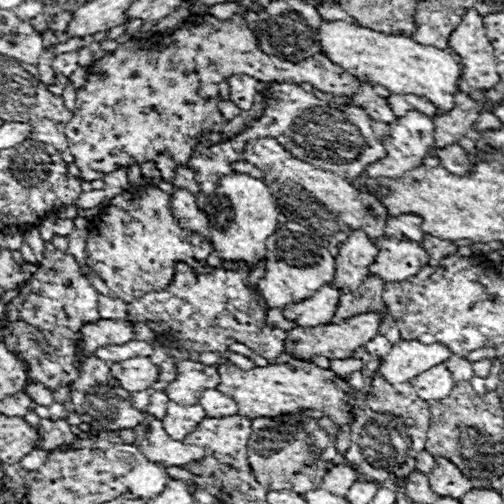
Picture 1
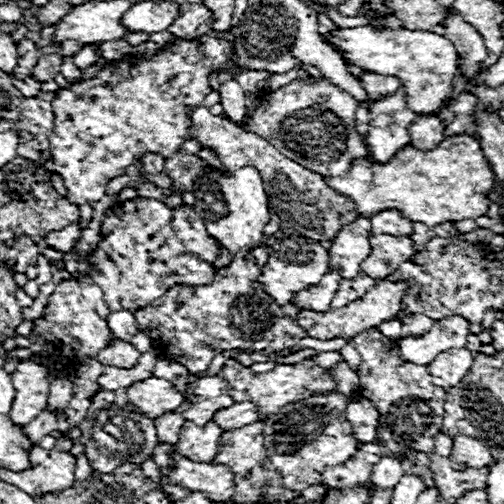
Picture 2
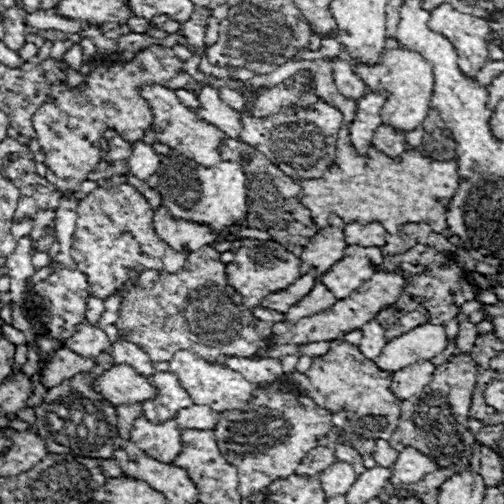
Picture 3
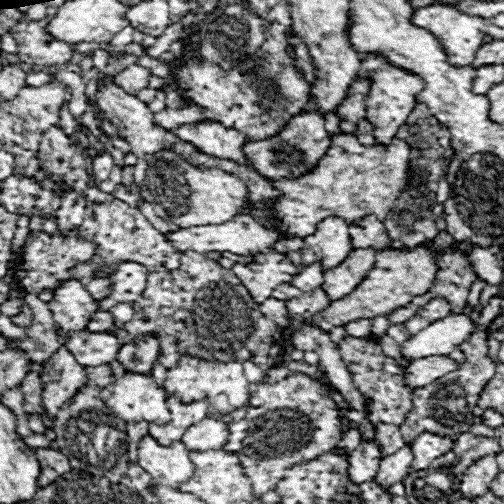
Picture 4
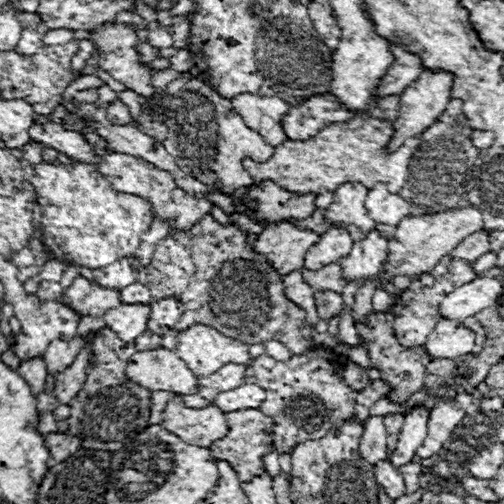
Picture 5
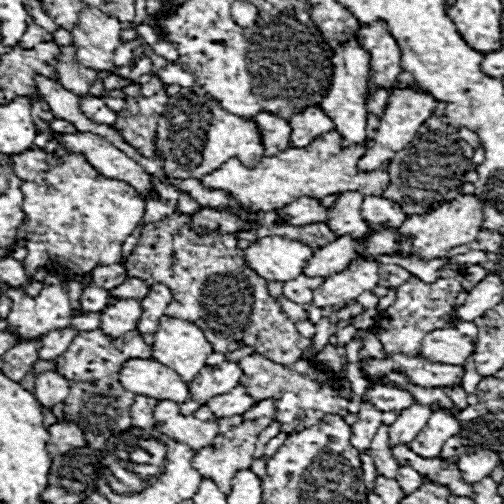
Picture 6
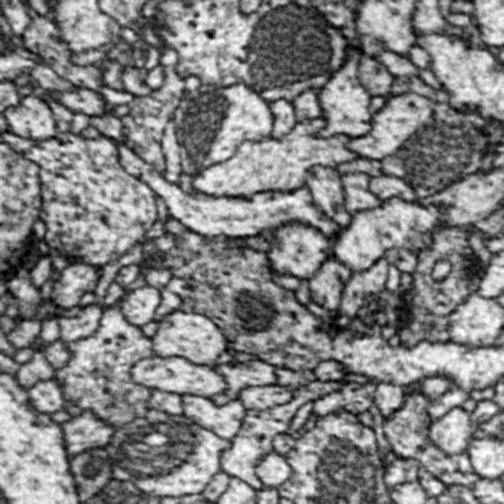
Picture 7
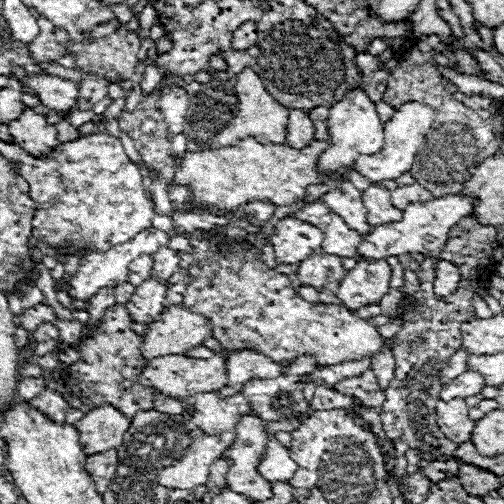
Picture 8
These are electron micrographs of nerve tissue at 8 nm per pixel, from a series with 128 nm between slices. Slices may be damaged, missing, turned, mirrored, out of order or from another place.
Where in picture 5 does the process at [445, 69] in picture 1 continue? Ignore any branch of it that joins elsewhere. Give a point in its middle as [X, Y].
[426, 100]

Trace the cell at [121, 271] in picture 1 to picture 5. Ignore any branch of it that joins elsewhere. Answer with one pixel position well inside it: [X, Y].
[182, 210]

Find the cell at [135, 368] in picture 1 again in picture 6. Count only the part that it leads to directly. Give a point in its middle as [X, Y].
[151, 378]

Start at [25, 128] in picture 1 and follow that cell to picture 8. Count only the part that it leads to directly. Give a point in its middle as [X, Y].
[31, 132]

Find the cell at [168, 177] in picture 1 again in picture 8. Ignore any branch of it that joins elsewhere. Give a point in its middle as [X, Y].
[58, 95]

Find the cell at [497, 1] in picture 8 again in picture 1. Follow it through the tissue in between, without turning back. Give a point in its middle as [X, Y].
[470, 41]

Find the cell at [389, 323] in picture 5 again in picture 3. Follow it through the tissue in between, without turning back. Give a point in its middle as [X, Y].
[341, 380]

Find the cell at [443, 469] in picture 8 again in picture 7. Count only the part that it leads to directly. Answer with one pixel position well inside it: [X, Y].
[434, 487]

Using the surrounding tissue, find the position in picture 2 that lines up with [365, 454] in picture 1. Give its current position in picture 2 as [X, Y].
[382, 447]

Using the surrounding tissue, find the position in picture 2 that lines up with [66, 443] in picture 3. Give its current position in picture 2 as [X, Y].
[116, 456]

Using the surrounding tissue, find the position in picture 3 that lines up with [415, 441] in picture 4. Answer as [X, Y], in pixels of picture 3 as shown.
[403, 450]

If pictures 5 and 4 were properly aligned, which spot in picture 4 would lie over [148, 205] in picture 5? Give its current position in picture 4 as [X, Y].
[124, 238]

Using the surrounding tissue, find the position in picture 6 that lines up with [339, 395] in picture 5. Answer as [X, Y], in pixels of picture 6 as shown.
[320, 401]

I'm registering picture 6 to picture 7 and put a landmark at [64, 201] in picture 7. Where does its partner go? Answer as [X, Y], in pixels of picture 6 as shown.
[47, 210]

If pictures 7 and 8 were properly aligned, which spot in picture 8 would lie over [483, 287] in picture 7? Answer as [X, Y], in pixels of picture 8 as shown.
[486, 299]

